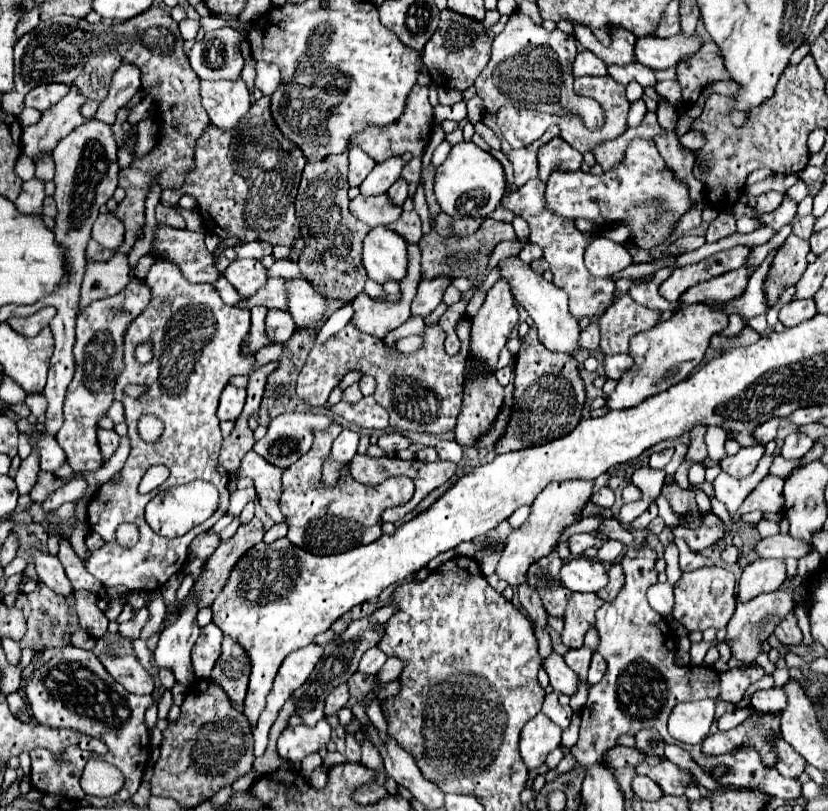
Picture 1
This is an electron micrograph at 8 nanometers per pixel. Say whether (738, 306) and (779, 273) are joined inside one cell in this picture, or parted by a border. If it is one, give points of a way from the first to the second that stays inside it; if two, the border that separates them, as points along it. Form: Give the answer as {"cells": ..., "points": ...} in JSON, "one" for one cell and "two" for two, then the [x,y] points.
{"cells":"two","points":[[770,307],[768,306],[764,284],[778,248]]}

